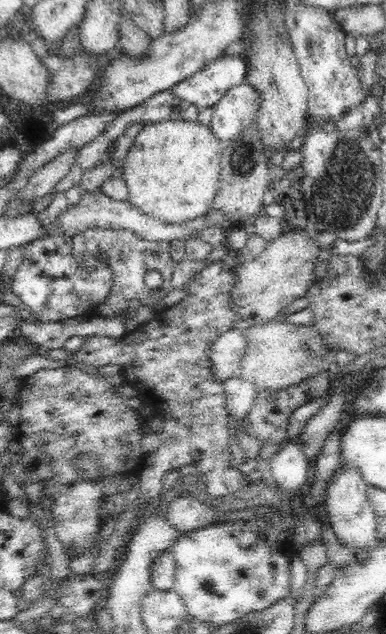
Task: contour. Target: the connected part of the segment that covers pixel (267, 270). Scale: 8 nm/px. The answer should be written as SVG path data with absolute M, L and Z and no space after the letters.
M292 229L280 233L278 238L268 243L268 246L250 262L244 263L236 268L236 282L232 286L231 300L232 309L236 311L236 316L240 320L247 320L252 325L265 325L274 321L281 308L286 308L296 299L304 297L311 285L316 281L314 266L321 262L320 246L314 241L313 233L306 229Z

